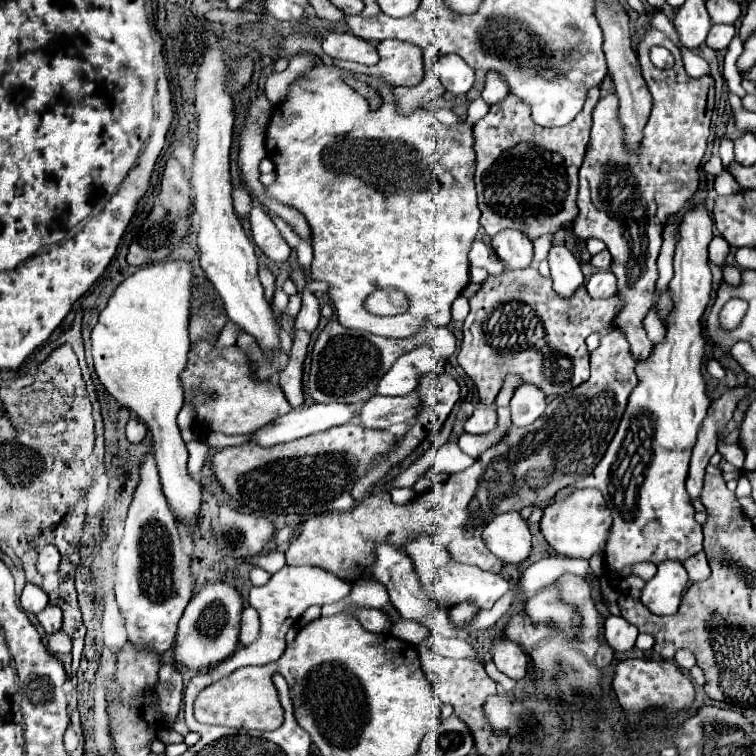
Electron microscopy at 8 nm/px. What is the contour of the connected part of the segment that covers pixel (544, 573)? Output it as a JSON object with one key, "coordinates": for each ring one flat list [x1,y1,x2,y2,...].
{"coordinates":[[547,556,537,560,535,564,531,564,523,576,521,576,521,590,519,594,523,598,533,596,537,590,553,584,561,574,571,572,571,574,579,574,579,576,587,576,593,574,589,562,585,560,571,560,571,558,561,558,561,556]]}

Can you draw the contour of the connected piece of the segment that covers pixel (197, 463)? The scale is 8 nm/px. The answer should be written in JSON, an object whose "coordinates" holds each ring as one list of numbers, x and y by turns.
{"coordinates":[[193,440,193,442,187,442,187,450,189,450,189,472,191,474,201,472,203,464,207,462,211,446,207,446,203,440]]}

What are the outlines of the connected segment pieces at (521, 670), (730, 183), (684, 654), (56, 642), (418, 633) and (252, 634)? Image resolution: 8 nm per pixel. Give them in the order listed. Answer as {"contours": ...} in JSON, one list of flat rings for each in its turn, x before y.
{"contours":[[[493,640,491,656,493,656,495,666,503,674,507,674,509,678,521,680,521,678,527,676,527,662,529,660,517,644,513,644,509,640]],[[723,170,723,172,715,178,715,192,717,192,719,196,731,196,731,194,735,194,737,190,741,190,741,186,735,182,735,178,733,178,727,170]],[[681,648,681,650,677,650,673,660,677,662,677,666,681,666,681,668,685,668,685,670,691,670,691,668,697,664,697,658,695,658,695,656,691,656,687,648]],[[55,632,49,636,49,650,53,654,69,654,71,652,71,638,65,632]],[[401,620,401,622,393,624,391,634,409,642,409,644,419,644,421,640,425,640,429,630,423,624,417,624,417,622,411,622,411,620]],[[247,606,243,610,243,618,241,618,241,636,239,636,239,642,241,644,251,644,257,638,257,632,259,632,257,610]]]}

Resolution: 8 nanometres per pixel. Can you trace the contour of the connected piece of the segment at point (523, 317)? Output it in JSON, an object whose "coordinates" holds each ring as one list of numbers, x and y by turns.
{"coordinates":[[527,268,527,270,503,270,499,276,487,276,487,278,481,282,481,288,469,298,469,304,471,304,471,312,469,312,469,316,465,318,465,324,463,324,463,342,461,342,461,350,459,350,459,354,457,354,457,362,459,362,459,366,467,372,467,376,475,382,477,392,479,392,479,400,481,400,485,406,493,406,493,404,495,404,495,398,497,398,497,394,499,394,499,390,501,390,501,386,503,386,503,382,505,382,505,378,507,378,509,374,517,374,517,376,521,378,519,386,521,386,521,384,533,384,533,386,537,386,537,388,545,394,547,400,551,400,551,398,555,398,555,396,559,396,559,394,571,392,573,388,577,388,579,384,583,384,583,382,589,378,589,350,587,350,585,338,587,338,589,334,593,334,593,332,601,332,601,330,613,328,613,320,615,320,617,310,619,310,615,298,593,300,593,298,585,292,585,286,581,286,581,288,575,292,575,296,571,296,571,298,561,298,561,296,557,296,557,294,553,292,553,288,551,288,551,278,541,276,535,268]]}

